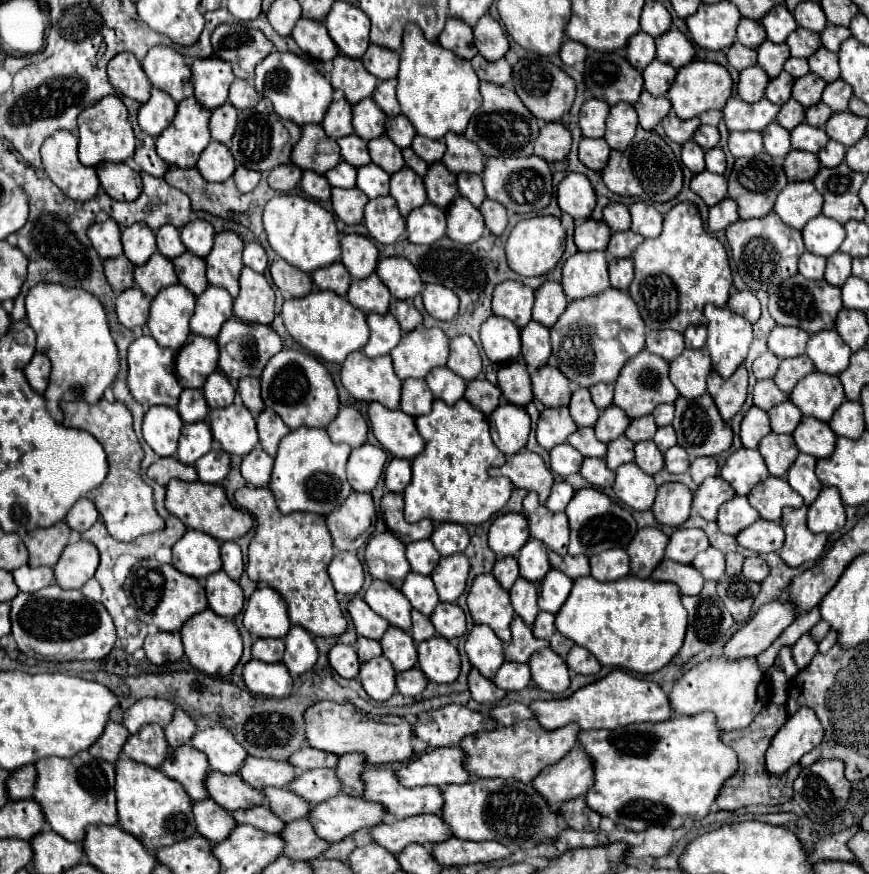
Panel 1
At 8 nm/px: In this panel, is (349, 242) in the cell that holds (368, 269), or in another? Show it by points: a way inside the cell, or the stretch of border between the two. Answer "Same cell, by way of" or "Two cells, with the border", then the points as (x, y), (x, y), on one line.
Same cell, by way of (362, 269)

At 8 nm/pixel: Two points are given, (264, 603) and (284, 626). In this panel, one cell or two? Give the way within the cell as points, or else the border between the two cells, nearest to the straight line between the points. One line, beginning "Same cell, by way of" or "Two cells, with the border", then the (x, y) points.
Same cell, by way of (278, 613)

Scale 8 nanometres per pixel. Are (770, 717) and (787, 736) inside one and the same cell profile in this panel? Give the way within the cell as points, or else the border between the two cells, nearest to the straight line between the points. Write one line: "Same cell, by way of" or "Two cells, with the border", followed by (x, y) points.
Two cells, with the border (789, 716), (786, 724), (776, 733), (775, 738), (772, 739), (766, 751), (765, 766), (768, 771)

